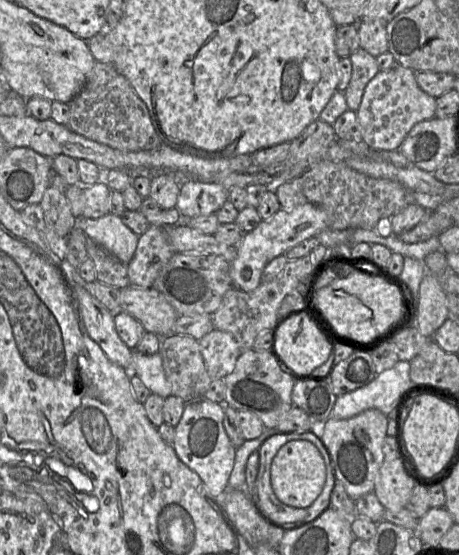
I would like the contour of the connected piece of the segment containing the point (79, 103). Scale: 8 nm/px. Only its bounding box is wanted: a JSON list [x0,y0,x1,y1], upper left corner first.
[68,61,162,152]

